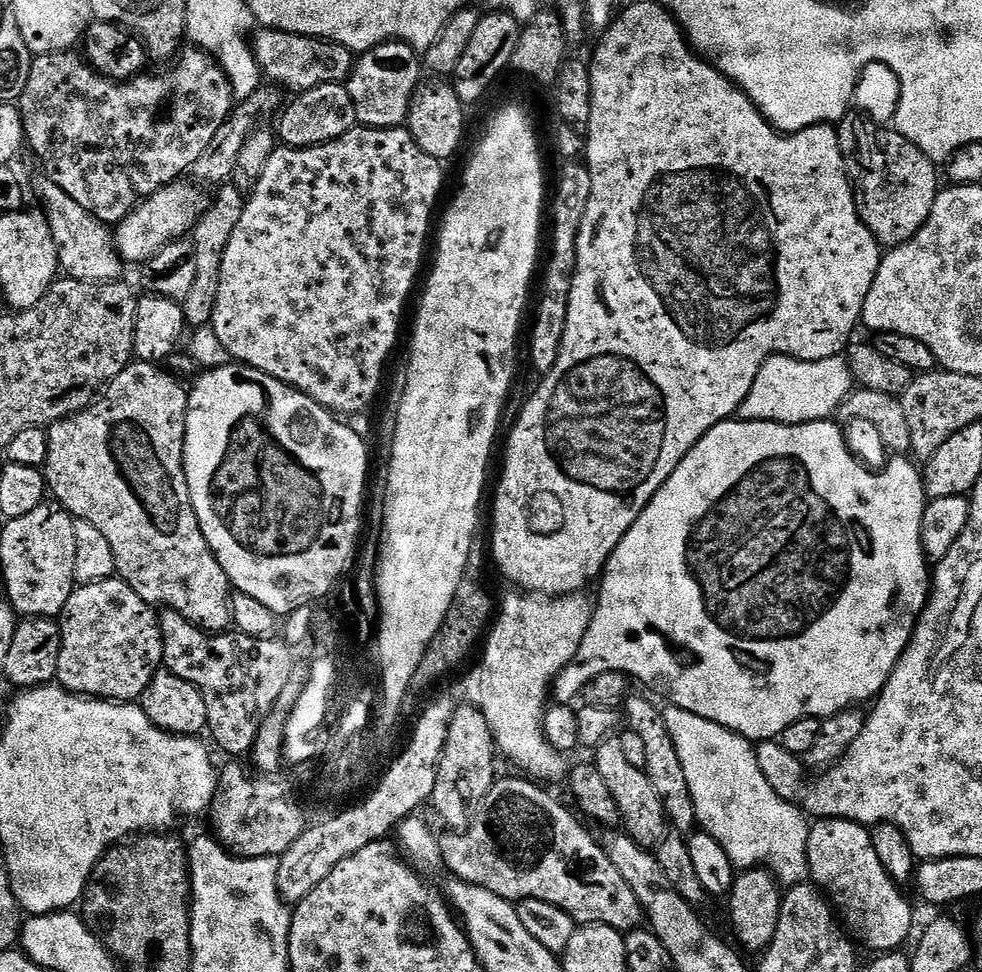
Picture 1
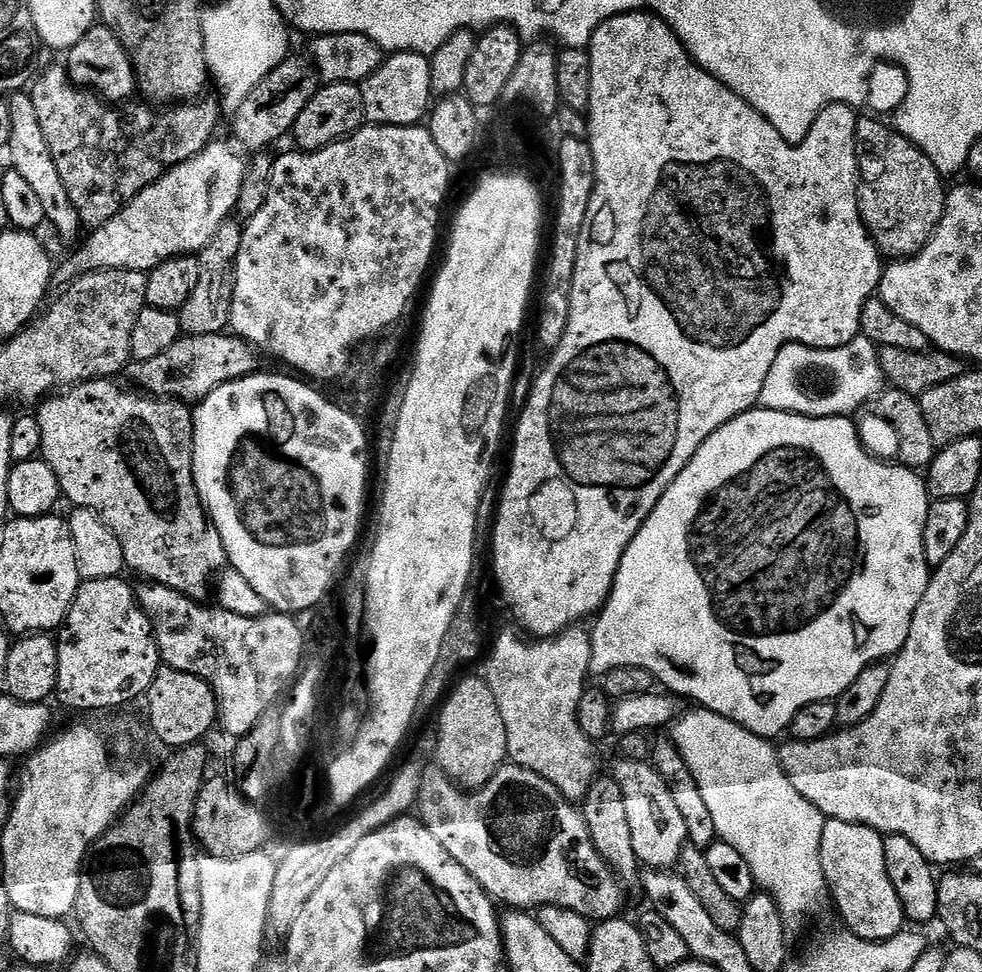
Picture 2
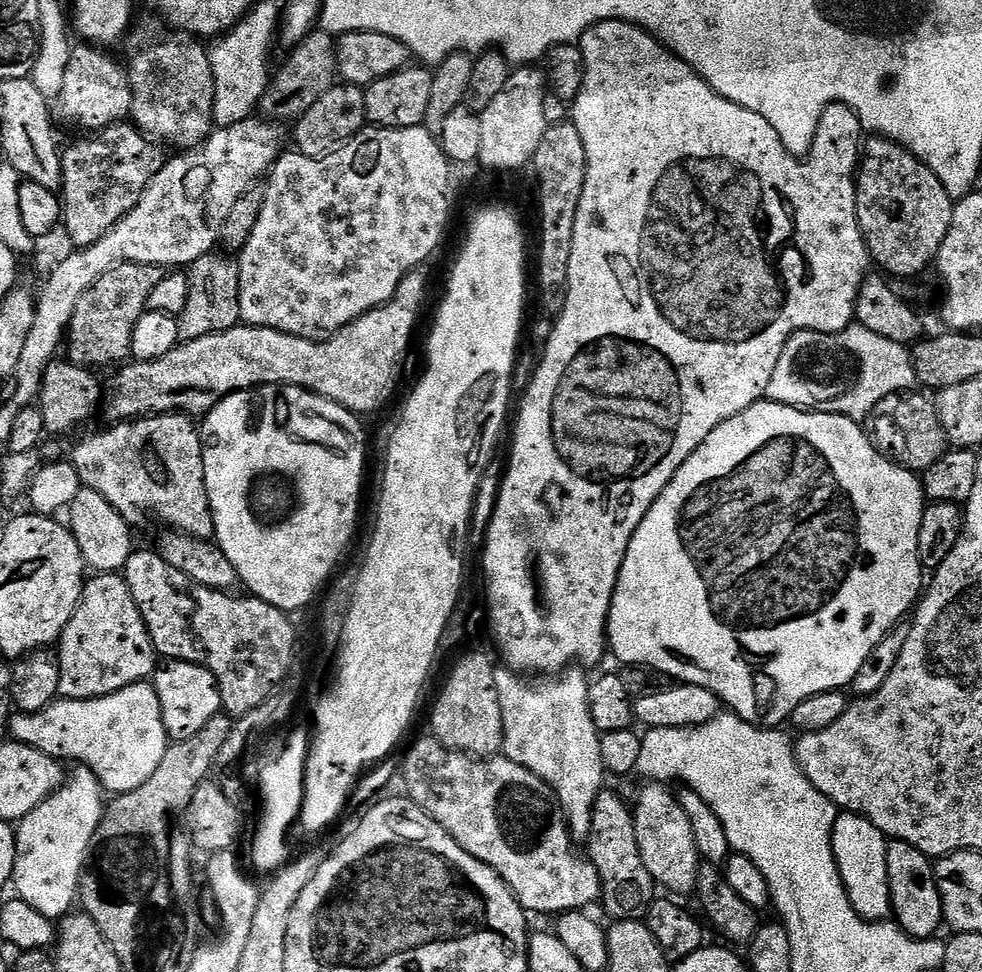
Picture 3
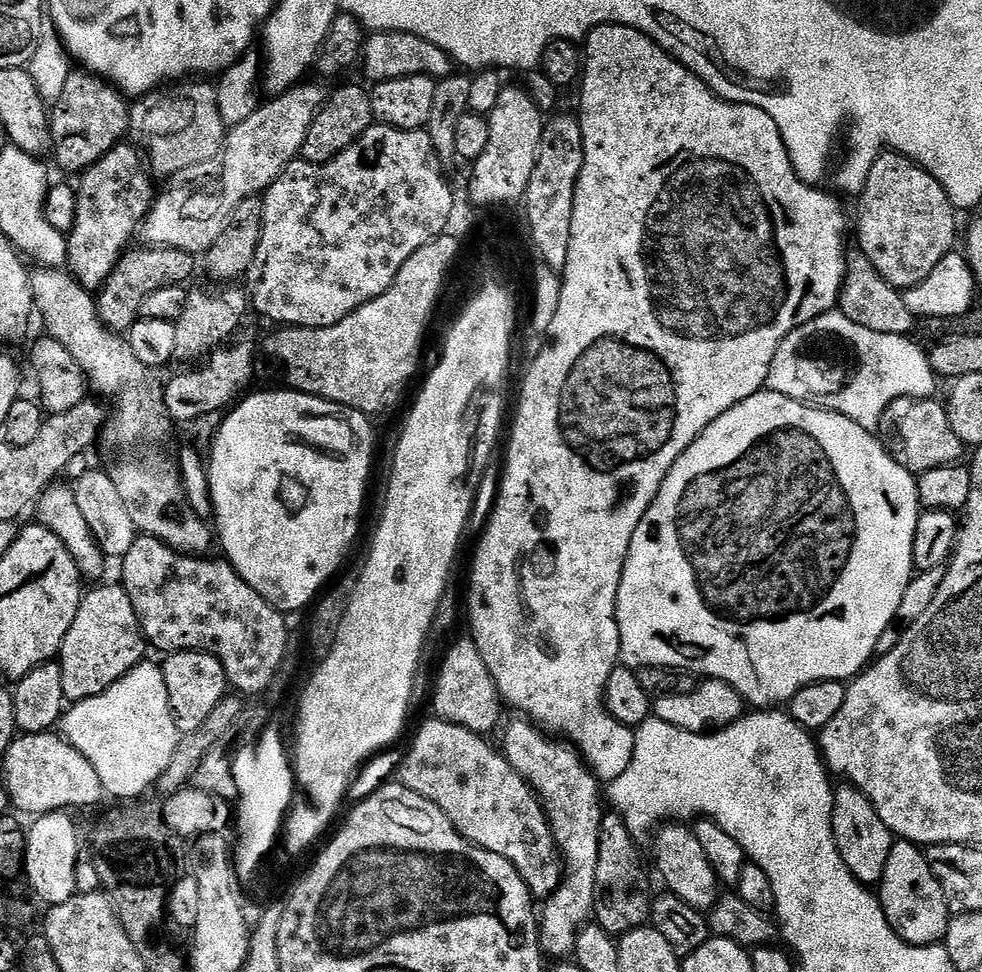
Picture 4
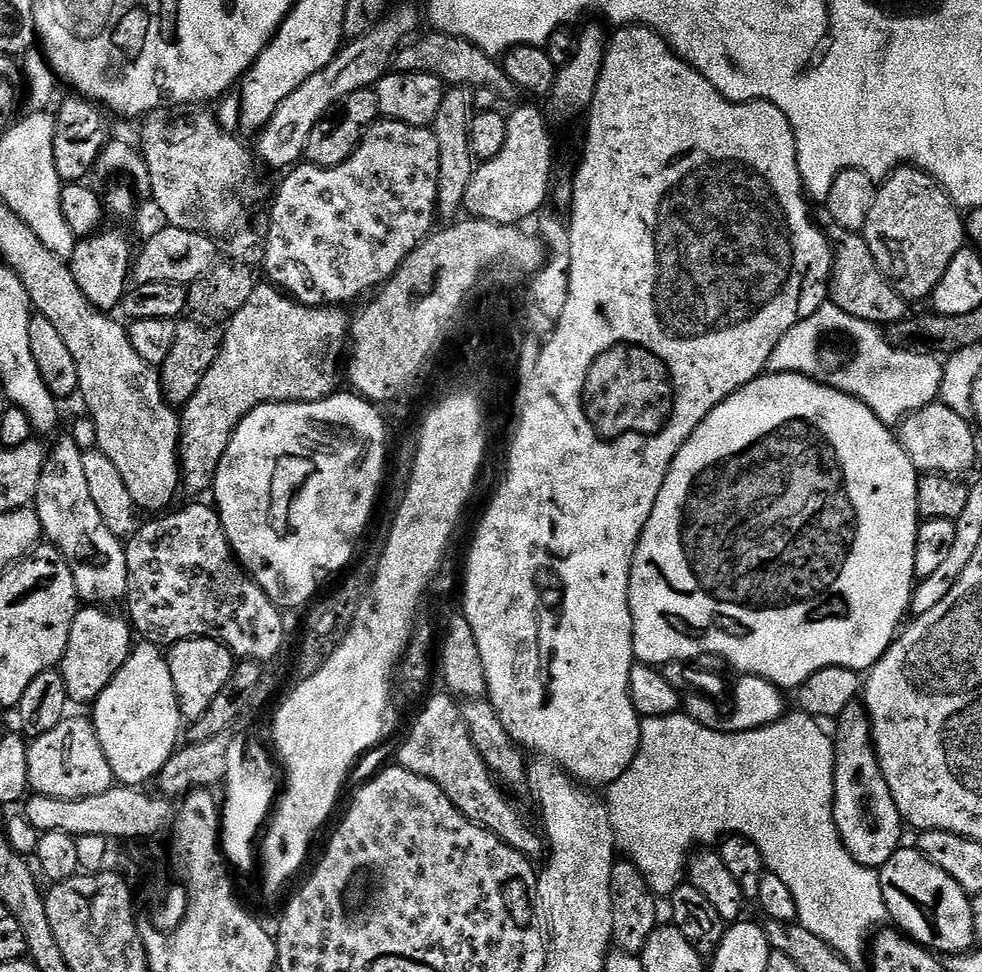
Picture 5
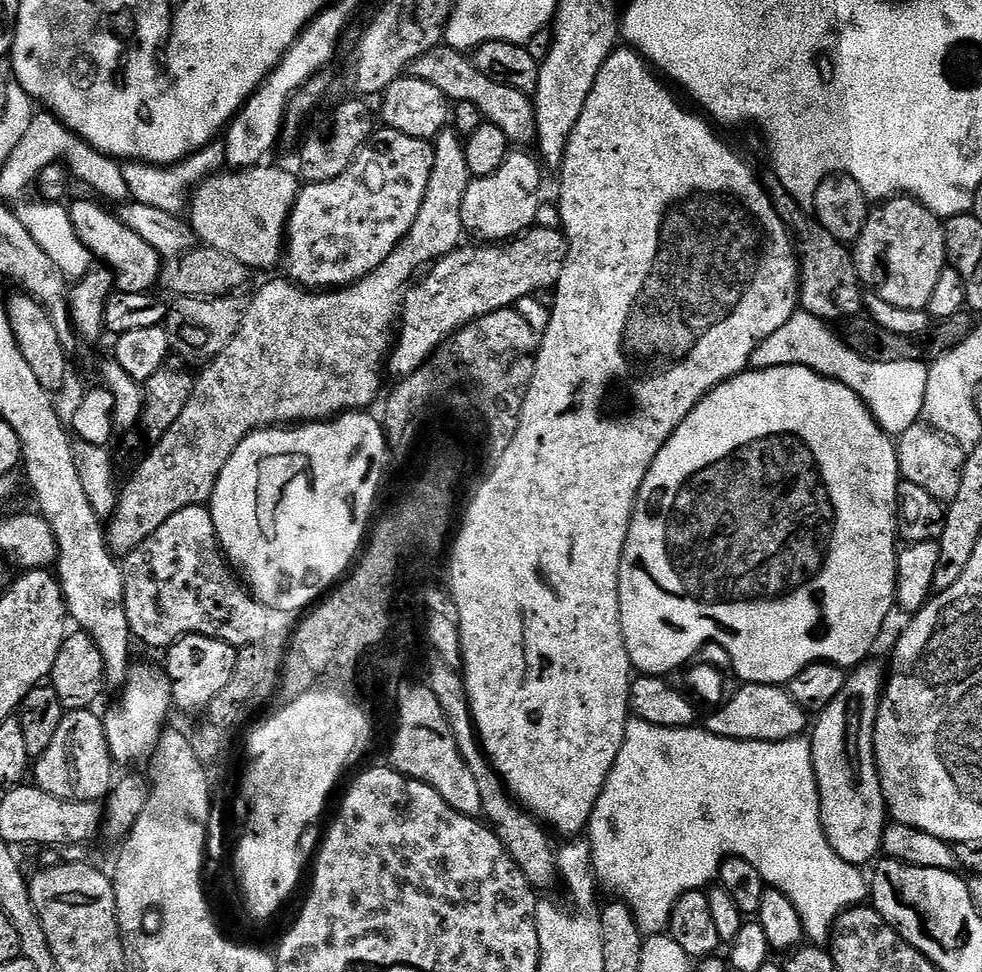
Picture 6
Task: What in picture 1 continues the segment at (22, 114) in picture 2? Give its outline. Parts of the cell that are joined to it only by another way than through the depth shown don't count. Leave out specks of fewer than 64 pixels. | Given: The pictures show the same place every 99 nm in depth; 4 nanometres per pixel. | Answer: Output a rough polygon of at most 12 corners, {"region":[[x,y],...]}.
{"region":[[53,180],[36,184],[69,280],[116,282],[126,265],[109,225]]}

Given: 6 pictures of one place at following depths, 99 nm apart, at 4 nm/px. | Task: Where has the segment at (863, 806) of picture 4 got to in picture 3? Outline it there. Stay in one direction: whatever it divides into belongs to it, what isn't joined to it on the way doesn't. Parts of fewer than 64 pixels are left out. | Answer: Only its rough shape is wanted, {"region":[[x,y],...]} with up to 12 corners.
{"region":[[841,811],[832,853],[850,906],[888,920],[889,841],[864,816]]}

